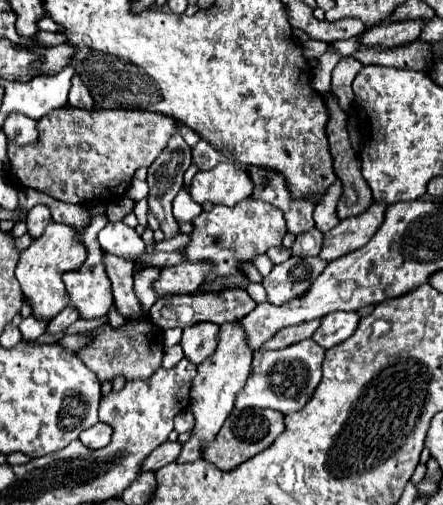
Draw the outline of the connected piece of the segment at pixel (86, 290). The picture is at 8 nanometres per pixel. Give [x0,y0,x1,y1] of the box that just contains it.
[63,214,113,318]

